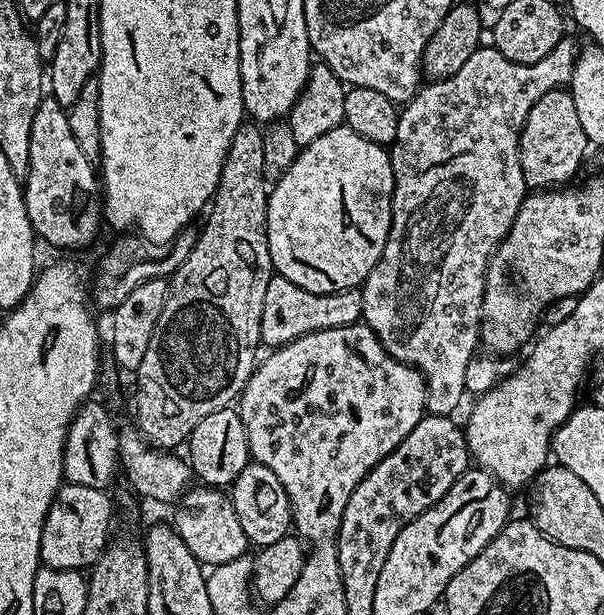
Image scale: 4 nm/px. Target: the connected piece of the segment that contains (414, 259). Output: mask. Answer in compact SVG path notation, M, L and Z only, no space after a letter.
M565 38L542 58L542 62L533 64L519 64L510 62L502 58L502 54L495 46L481 46L454 74L445 80L428 82L417 91L411 100L403 105L398 122L398 134L395 144L391 145L390 155L392 158L392 173L396 181L392 191L392 225L386 238L386 246L370 274L364 280L359 289L362 294L362 317L363 323L367 324L370 330L382 342L382 346L388 351L395 360L403 364L409 364L411 368L416 368L424 376L426 386L426 409L434 416L452 416L460 408L464 396L468 392L466 386L466 366L469 365L473 356L477 355L478 345L480 344L480 311L484 301L484 275L488 269L488 260L492 257L492 251L504 240L504 236L510 230L518 210L522 206L526 195L526 185L524 182L524 171L520 165L520 135L522 126L526 122L526 114L530 114L530 108L534 102L550 90L561 86L568 86L571 82L571 75L574 74L575 62L577 57L578 44Z

